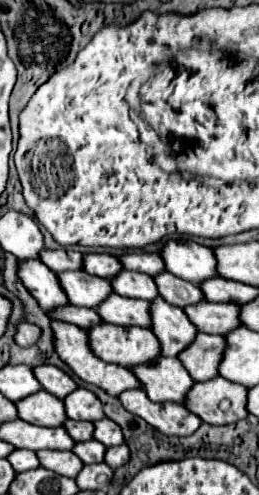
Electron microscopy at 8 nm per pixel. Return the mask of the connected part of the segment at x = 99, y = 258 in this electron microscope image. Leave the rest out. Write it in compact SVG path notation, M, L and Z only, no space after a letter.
M100 253L84 255L84 271L90 273L90 275L104 277L104 279L112 279L122 269L124 267L122 267L120 259L114 257L114 255L100 255Z

